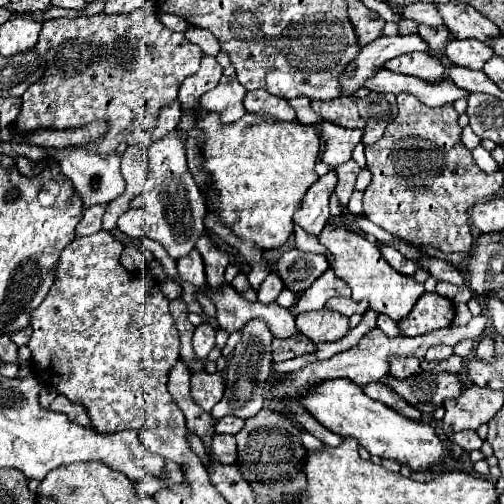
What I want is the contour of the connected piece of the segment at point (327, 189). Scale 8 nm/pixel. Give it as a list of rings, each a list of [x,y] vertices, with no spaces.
[[[333,172],[321,176],[319,182],[305,194],[305,202],[295,214],[295,224],[313,236],[319,236],[329,218],[329,194],[335,190],[335,186],[337,176]]]

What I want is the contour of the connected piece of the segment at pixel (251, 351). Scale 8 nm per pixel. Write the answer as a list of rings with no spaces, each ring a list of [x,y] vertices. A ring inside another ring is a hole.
[[[259,318],[253,320],[253,326],[251,326],[251,322],[247,322],[241,328],[241,342],[235,346],[233,356],[229,358],[229,364],[227,364],[225,394],[211,412],[215,422],[227,414],[239,416],[239,418],[251,418],[263,408],[263,400],[267,394],[267,380],[269,380],[269,372],[271,372],[271,362],[273,362],[273,356],[271,356],[273,338],[275,336],[269,330],[267,322],[263,322]]]

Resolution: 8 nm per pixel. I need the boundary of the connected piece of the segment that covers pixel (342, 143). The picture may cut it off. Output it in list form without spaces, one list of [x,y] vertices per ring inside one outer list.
[[[323,122],[317,128],[321,128],[323,130],[323,136],[325,136],[323,162],[329,164],[329,168],[335,168],[341,162],[347,162],[351,158],[353,148],[363,138],[363,130],[361,128],[349,130],[349,128],[341,128],[337,124],[329,124],[329,122]]]

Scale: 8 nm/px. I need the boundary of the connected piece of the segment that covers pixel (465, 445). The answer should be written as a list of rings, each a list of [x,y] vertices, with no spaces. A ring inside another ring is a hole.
[[[475,430],[449,432],[449,434],[447,434],[447,438],[449,438],[449,442],[451,442],[451,444],[457,444],[457,446],[461,446],[461,448],[463,448],[463,450],[467,450],[467,452],[479,450],[479,448],[481,448],[481,444],[483,444],[483,440],[477,436],[477,432],[475,432]]]

